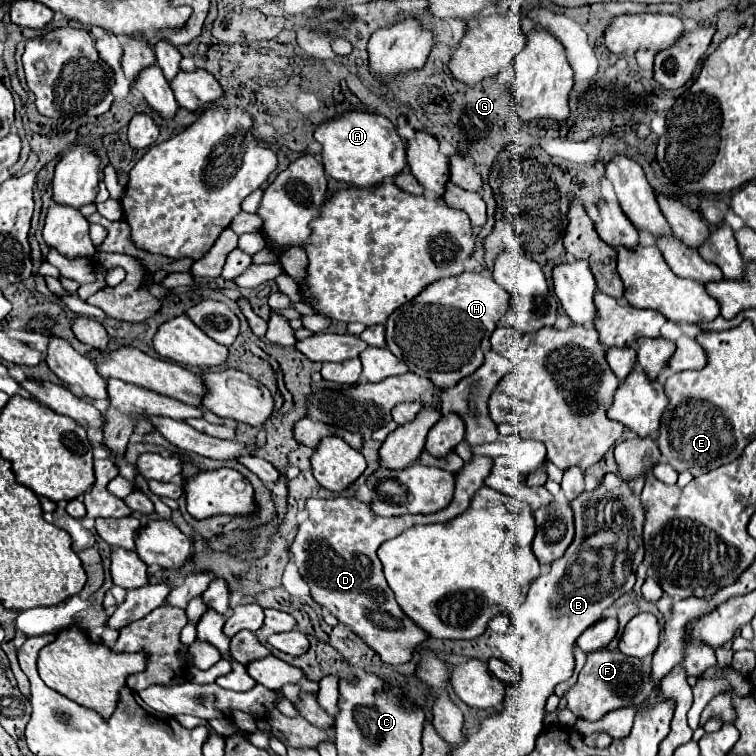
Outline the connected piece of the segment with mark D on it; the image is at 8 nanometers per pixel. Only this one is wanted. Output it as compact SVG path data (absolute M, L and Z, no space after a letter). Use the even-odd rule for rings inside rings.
M474 456L470 464L466 464L456 474L456 492L454 500L448 508L438 510L434 514L404 514L404 516L378 516L374 514L368 504L360 504L356 498L328 498L316 500L310 498L306 502L308 518L300 524L290 552L294 556L294 564L300 576L310 586L312 598L322 606L328 608L340 624L348 626L356 632L366 644L372 646L380 654L386 664L404 664L412 658L414 650L428 638L404 612L394 600L390 586L384 580L382 564L376 556L376 550L382 542L402 534L406 528L416 524L438 524L456 518L468 506L472 496L480 486L484 486L486 476L492 470L492 458Z

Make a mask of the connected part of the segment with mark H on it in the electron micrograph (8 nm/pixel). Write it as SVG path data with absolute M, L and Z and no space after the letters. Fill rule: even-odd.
M464 272L454 278L444 278L438 280L436 284L430 284L414 300L400 306L396 312L388 316L386 344L396 358L406 362L410 372L418 376L428 376L437 388L449 388L482 366L484 354L490 350L490 336L498 320L504 316L506 308L508 308L508 292L504 292L504 288L500 288L490 276Z

